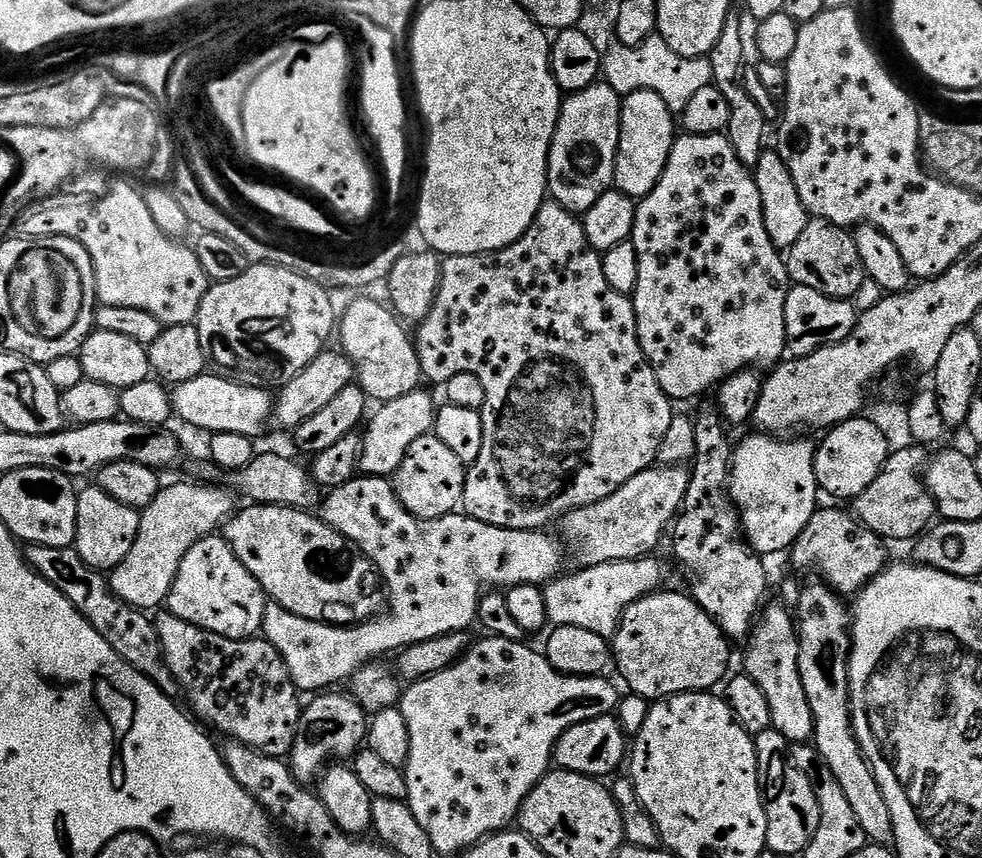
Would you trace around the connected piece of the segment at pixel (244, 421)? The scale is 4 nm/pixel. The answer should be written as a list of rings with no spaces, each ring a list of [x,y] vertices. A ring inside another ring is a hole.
[[[205,374],[190,378],[190,382],[175,385],[172,392],[172,411],[181,416],[192,428],[201,428],[207,434],[225,432],[259,438],[268,428],[268,420],[274,416],[274,396],[264,388],[252,384],[239,384],[224,376]]]

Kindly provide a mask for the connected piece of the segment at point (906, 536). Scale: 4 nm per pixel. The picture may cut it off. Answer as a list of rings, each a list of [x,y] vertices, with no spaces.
[[[912,447],[916,448],[900,448],[897,452],[895,449],[882,466],[878,478],[874,478],[874,482],[870,482],[870,486],[866,486],[866,490],[862,490],[862,494],[854,501],[856,519],[888,542],[915,541],[937,515],[936,504],[928,493],[922,475],[930,459],[929,453],[924,453],[927,451],[923,447]]]

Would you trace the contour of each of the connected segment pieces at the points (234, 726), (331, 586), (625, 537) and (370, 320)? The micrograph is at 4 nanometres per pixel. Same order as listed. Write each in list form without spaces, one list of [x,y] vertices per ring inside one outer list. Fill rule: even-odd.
[[[164,610],[159,615],[155,617],[156,632],[160,636],[160,645],[164,651],[164,663],[176,679],[179,691],[184,691],[189,704],[187,707],[194,713],[195,719],[203,722],[209,729],[217,728],[221,737],[242,742],[256,752],[264,752],[267,756],[277,758],[291,757],[302,723],[302,696],[290,678],[290,670],[286,668],[282,654],[274,650],[272,643],[263,638],[222,638],[222,634],[202,630],[178,618],[173,612]]]
[[[252,504],[244,507],[224,525],[222,535],[234,550],[238,562],[242,562],[242,566],[254,574],[269,601],[307,620],[321,620],[323,624],[341,626],[362,624],[385,607],[385,597],[381,593],[379,596],[375,586],[368,584],[368,575],[374,572],[372,563],[365,556],[354,554],[353,549],[346,546],[344,537],[325,524],[319,515],[302,508],[284,508],[280,504]]]
[[[684,466],[647,468],[614,490],[610,498],[566,513],[559,525],[559,535],[567,547],[569,544],[580,555],[580,564],[584,566],[634,560],[655,553],[660,539],[663,536],[665,539],[670,525],[684,507],[689,475],[689,469]]]
[[[356,300],[348,309],[343,309],[338,320],[338,340],[339,347],[345,356],[354,365],[354,376],[360,388],[367,394],[369,401],[383,402],[402,398],[402,394],[410,394],[421,387],[422,377],[420,374],[420,363],[413,337],[409,329],[395,315],[389,314],[390,308],[387,303],[379,304],[376,300]]]

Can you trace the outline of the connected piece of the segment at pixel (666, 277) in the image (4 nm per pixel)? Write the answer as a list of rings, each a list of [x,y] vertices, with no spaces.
[[[677,135],[674,146],[670,150],[670,158],[666,162],[666,170],[662,170],[662,178],[658,178],[658,186],[650,195],[637,203],[632,245],[638,250],[638,286],[630,299],[636,311],[638,338],[654,374],[658,378],[658,386],[673,402],[692,400],[712,387],[723,385],[728,377],[745,370],[768,370],[785,359],[788,343],[786,342],[786,294],[790,287],[788,266],[781,249],[770,242],[770,234],[766,234],[766,222],[762,218],[762,198],[758,198],[758,186],[755,175],[738,162],[738,154],[734,154],[734,146],[730,146],[727,135],[690,136]]]

